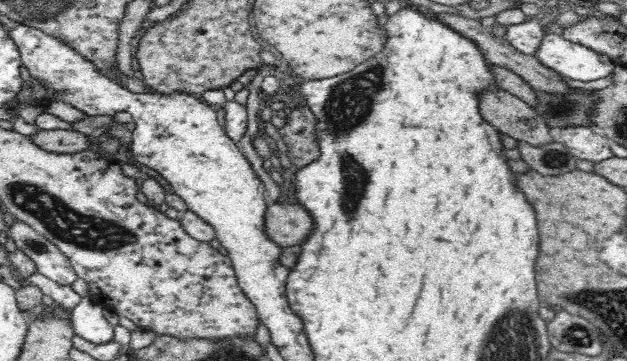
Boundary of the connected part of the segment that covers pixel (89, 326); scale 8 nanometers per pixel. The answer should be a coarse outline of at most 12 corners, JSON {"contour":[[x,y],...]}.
{"contour":[[90,296],[70,316],[75,334],[94,344],[114,340],[114,326]]}

